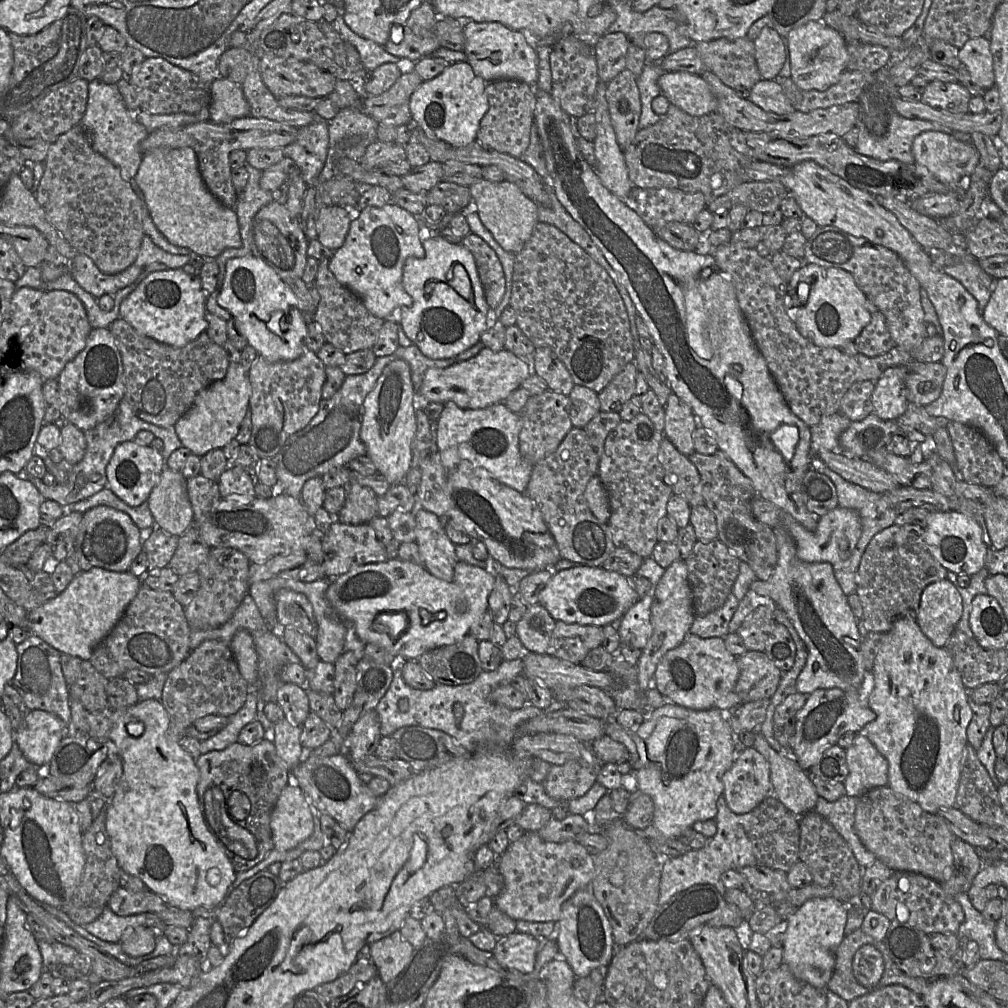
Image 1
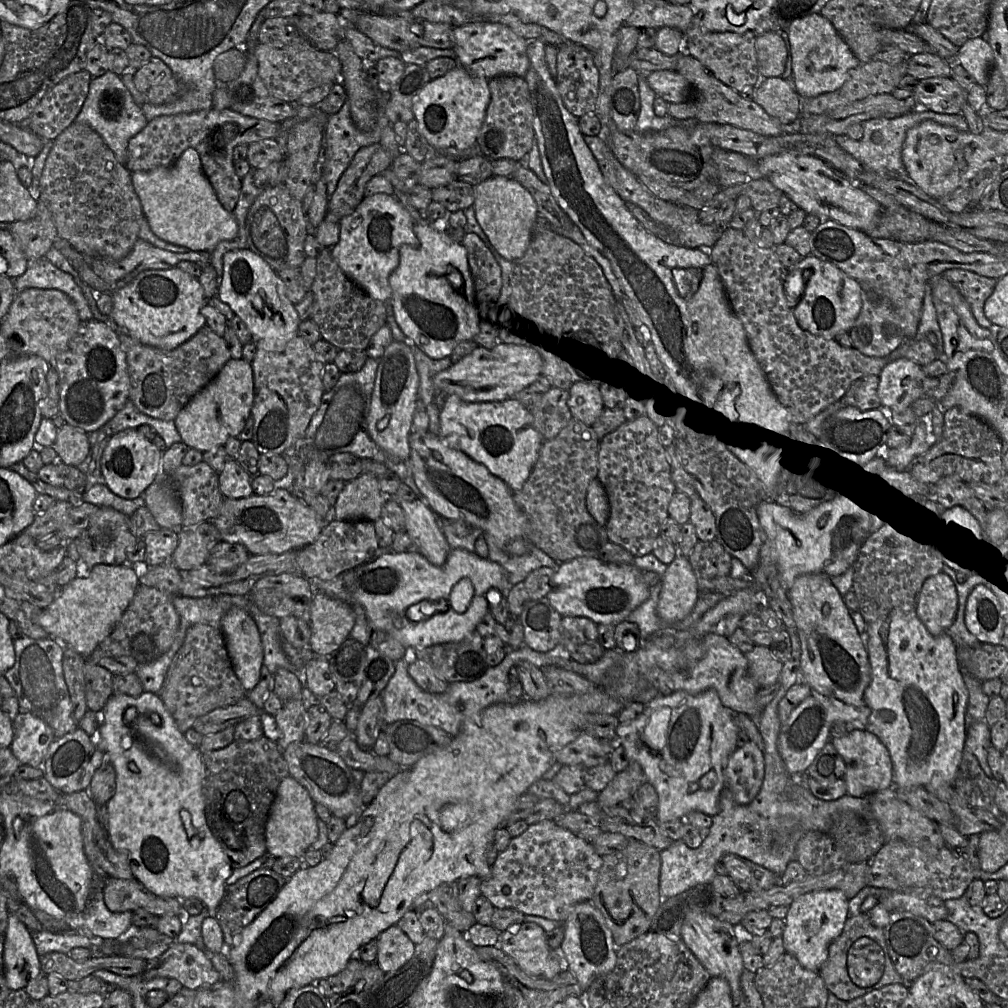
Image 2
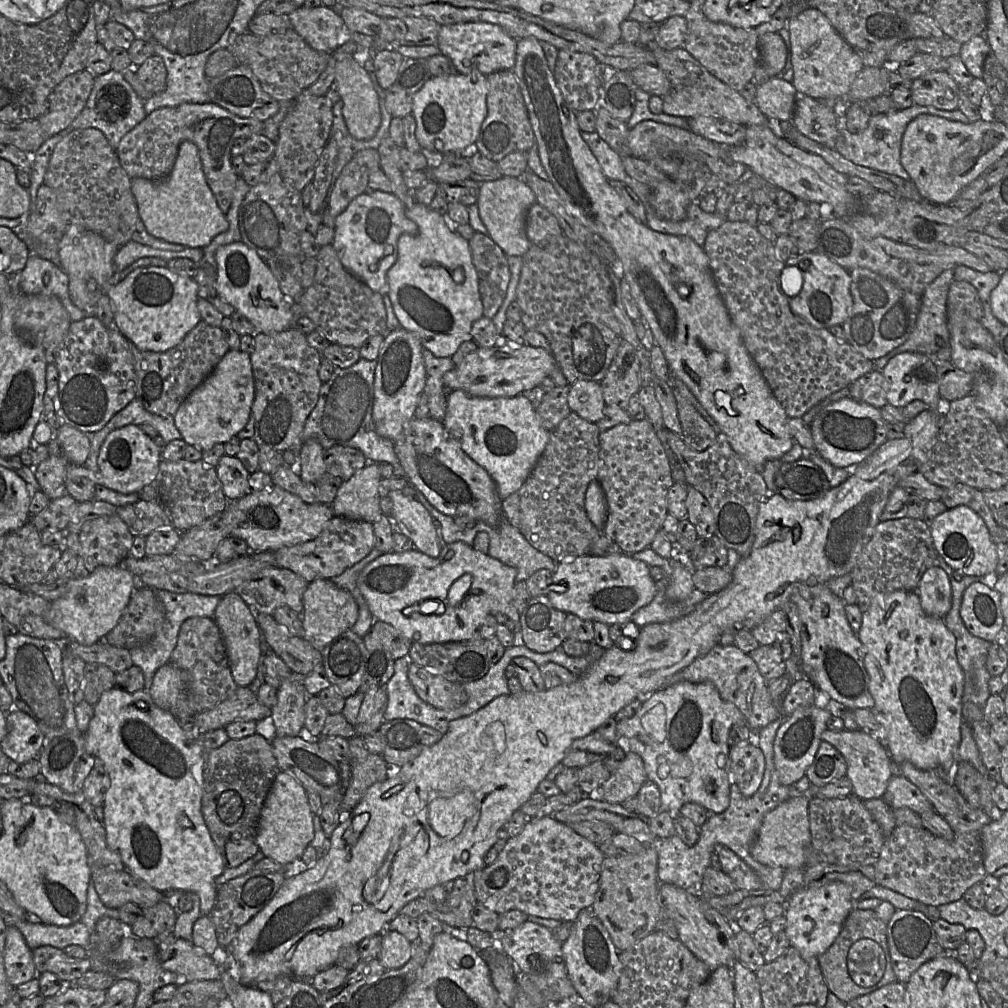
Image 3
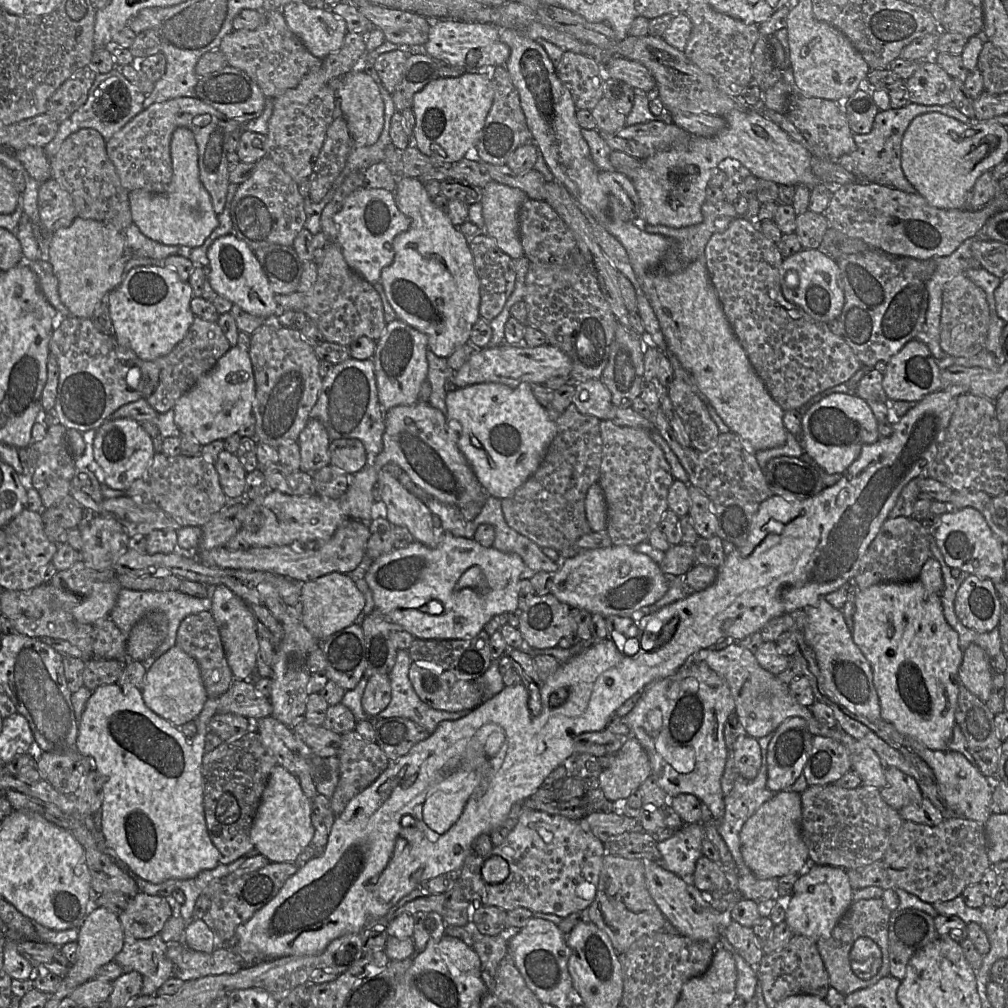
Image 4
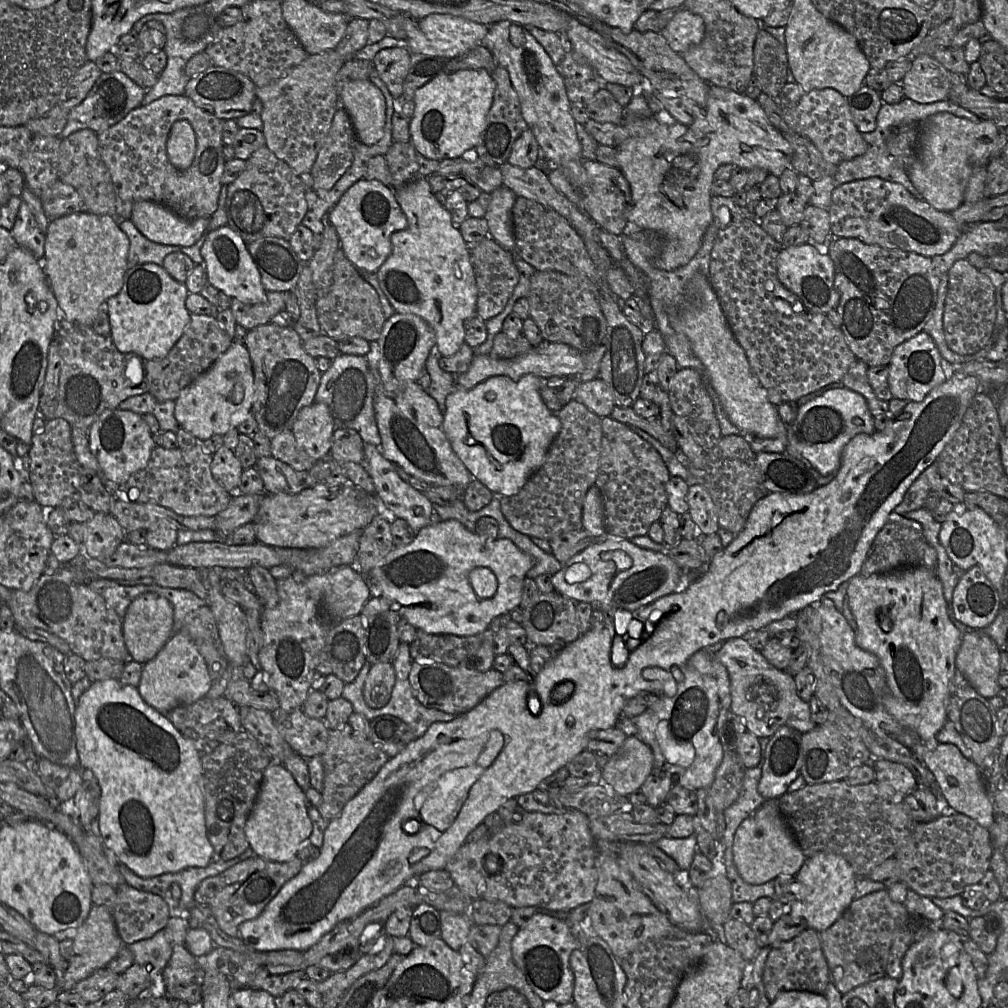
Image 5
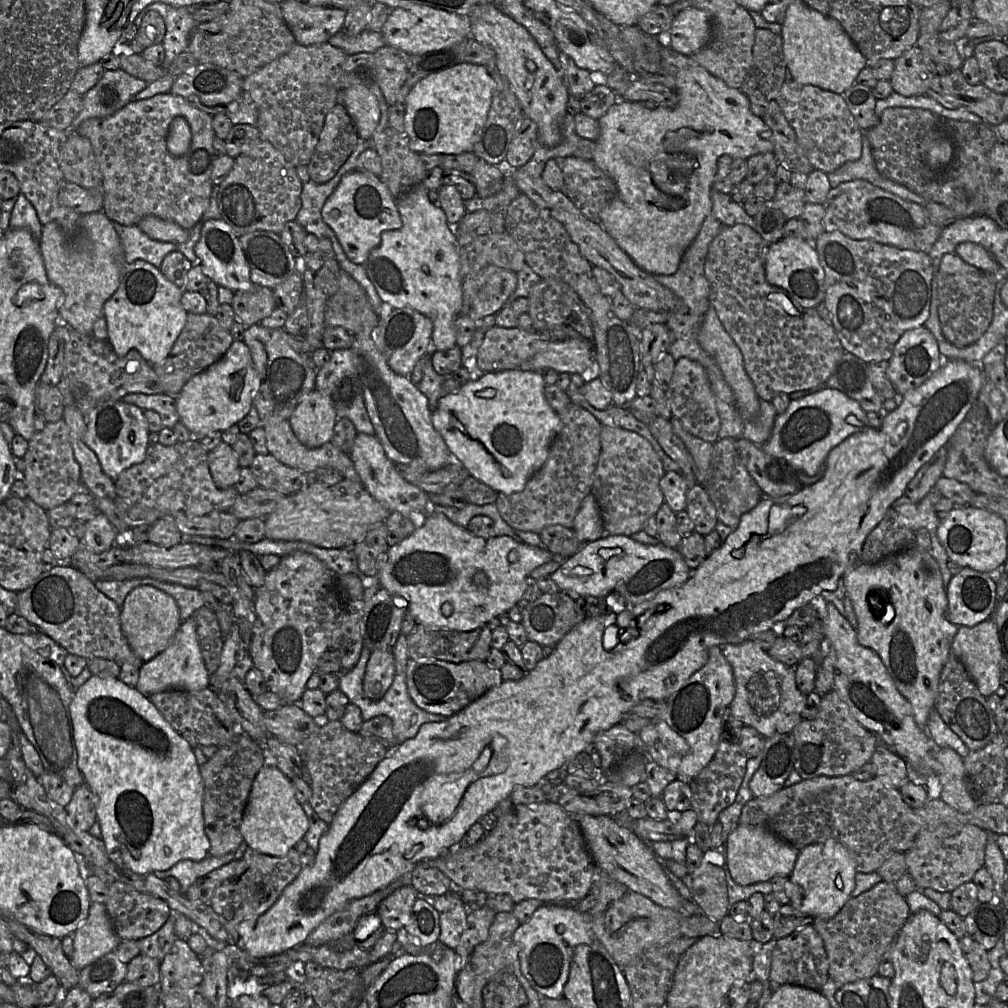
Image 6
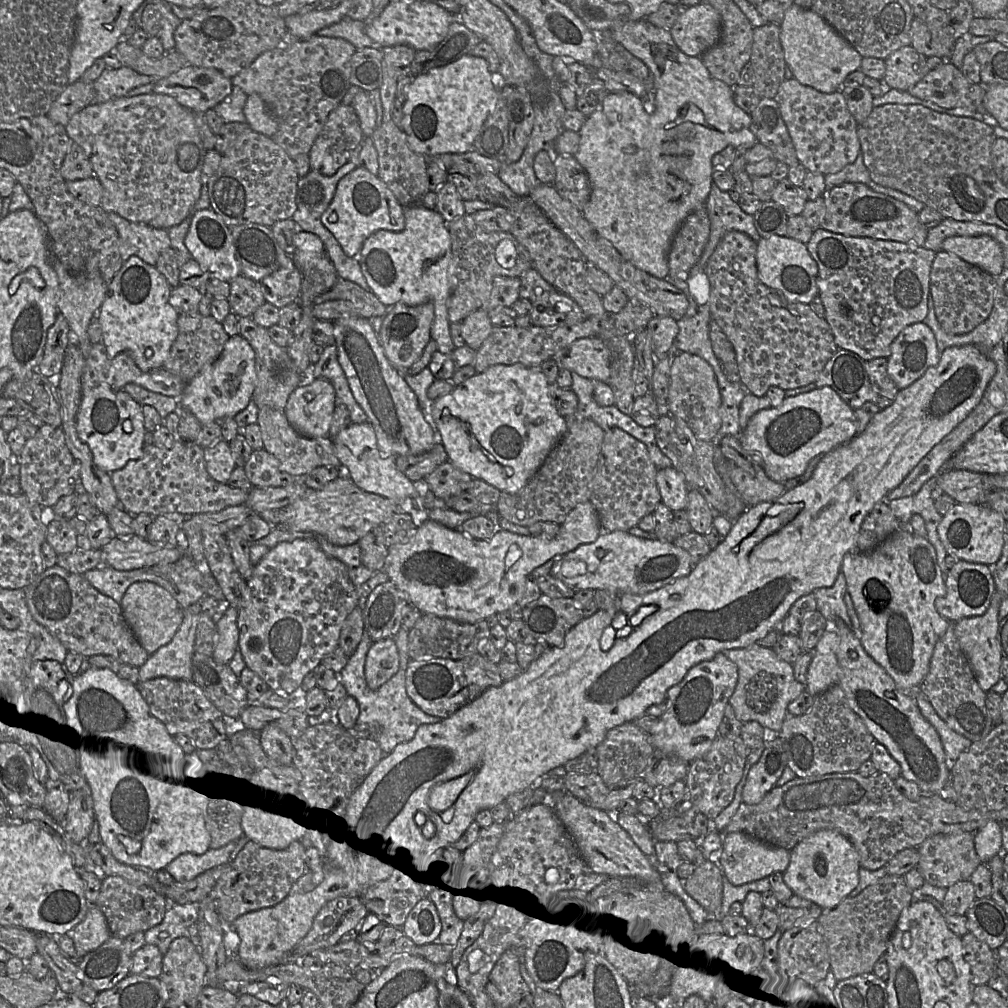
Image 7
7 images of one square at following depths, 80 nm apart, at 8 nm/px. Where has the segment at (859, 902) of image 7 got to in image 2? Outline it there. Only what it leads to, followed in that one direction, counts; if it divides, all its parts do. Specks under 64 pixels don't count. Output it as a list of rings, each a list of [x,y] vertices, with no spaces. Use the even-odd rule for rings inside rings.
[[[866,913],[846,920],[841,935],[830,944],[828,958],[819,973],[828,991],[845,1002],[889,984],[903,984],[908,988],[911,984],[893,966],[885,942],[884,928],[874,926]]]

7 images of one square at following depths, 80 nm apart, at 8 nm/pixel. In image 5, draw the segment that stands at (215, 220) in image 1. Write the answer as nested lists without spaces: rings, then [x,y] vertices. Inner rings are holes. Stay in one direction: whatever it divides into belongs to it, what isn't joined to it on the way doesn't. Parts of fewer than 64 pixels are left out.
[[[177,120],[171,126],[166,143],[167,156],[174,167],[187,170],[195,157],[196,136],[187,120]],[[141,200],[133,204],[130,220],[147,239],[164,245],[192,246],[202,236],[210,218],[187,220],[164,205]]]

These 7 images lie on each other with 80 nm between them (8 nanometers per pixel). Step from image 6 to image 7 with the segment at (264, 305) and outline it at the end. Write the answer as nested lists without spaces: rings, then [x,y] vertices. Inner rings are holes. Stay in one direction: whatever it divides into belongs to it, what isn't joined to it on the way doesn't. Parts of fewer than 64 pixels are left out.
[[[239,275],[230,281],[229,304],[232,313],[238,317],[252,317],[253,313],[266,302],[262,284]]]

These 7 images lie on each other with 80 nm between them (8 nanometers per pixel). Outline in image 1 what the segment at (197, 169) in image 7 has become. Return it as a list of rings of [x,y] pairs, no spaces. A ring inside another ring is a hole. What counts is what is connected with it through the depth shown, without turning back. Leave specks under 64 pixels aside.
[[[249,115],[224,124],[216,124],[209,120],[183,127],[162,128],[149,133],[141,142],[140,148],[142,154],[156,148],[193,148],[197,155],[202,179],[208,190],[222,205],[234,208],[238,201],[238,193],[232,182],[231,152],[237,149],[248,151],[256,147],[266,149],[284,148],[296,141],[297,134],[297,126]]]

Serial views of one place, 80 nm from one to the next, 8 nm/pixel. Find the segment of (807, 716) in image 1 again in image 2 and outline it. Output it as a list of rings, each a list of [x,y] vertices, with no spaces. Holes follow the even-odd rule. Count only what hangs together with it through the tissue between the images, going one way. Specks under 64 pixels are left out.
[[[813,695],[806,698],[791,713],[787,722],[781,727],[777,740],[779,754],[791,776],[806,773],[822,748],[830,742],[830,729],[835,722],[844,722],[851,729],[866,730],[871,709],[868,706],[855,707],[831,697]]]

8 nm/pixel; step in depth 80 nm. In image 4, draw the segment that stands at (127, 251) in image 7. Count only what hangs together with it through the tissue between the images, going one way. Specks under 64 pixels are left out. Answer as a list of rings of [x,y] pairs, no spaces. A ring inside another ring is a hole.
[[[132,223],[123,232],[126,240],[127,251],[131,256],[150,258],[162,263],[169,255],[177,254],[183,245],[164,245],[156,242],[141,233],[139,228]]]

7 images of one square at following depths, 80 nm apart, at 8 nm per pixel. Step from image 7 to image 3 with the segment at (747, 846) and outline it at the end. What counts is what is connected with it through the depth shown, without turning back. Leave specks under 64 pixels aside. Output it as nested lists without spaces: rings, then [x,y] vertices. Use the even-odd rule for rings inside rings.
[[[808,794],[796,795],[781,803],[764,817],[751,847],[751,855],[757,862],[768,867],[781,867],[785,870],[806,867],[807,850],[811,846],[808,817],[809,797]]]

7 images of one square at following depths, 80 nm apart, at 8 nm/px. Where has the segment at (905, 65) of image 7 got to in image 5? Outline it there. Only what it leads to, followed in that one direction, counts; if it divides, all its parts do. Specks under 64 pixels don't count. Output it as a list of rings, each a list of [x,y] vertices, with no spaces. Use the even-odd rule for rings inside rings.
[[[926,54],[911,56],[910,61],[910,69],[901,81],[904,98],[919,104],[948,99],[950,91],[949,71]]]

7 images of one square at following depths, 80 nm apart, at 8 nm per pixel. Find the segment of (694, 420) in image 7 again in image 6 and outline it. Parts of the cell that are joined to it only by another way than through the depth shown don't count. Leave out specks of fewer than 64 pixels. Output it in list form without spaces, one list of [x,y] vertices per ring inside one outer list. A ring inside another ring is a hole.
[[[682,357],[676,361],[670,383],[670,408],[684,428],[703,441],[715,444],[720,431],[720,416],[705,368],[697,361]]]

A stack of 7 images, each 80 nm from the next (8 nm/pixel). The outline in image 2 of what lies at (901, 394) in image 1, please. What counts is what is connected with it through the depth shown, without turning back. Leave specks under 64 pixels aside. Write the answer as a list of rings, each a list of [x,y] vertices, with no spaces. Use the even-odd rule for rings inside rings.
[[[907,358],[889,362],[879,377],[878,396],[881,409],[903,411],[923,397],[922,366]]]

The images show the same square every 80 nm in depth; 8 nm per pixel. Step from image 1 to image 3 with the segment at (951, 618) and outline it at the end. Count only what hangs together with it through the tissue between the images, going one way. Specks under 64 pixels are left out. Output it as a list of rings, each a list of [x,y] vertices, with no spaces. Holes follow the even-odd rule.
[[[933,566],[925,571],[917,593],[922,609],[928,615],[944,618],[951,609],[951,584],[947,574],[940,566]]]

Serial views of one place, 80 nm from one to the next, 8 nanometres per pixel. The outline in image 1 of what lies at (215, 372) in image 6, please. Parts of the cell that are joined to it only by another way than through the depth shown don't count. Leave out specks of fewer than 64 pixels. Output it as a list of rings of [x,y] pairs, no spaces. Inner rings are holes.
[[[230,362],[225,377],[202,390],[189,410],[174,425],[183,447],[199,457],[211,450],[223,449],[237,436],[247,413],[251,394],[249,371],[241,363]]]

